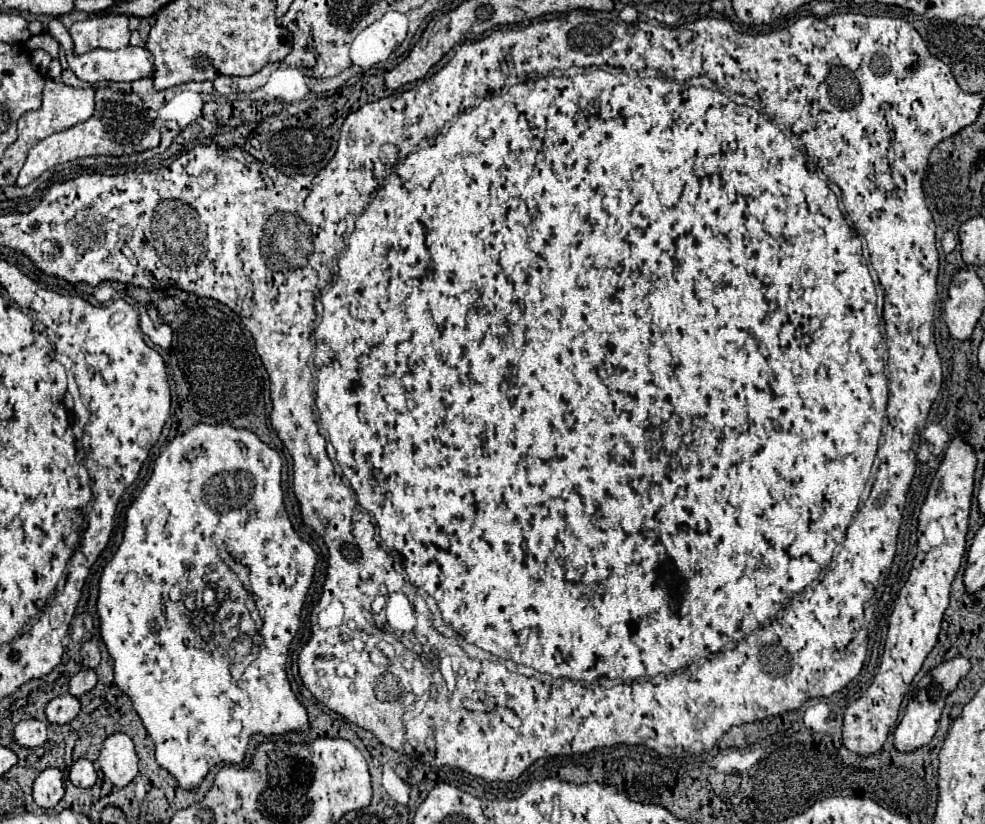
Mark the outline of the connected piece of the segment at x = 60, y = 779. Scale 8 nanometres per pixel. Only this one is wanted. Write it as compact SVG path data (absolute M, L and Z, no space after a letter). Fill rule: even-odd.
M46 768L32 788L34 802L42 808L54 808L64 796L64 774L58 768Z

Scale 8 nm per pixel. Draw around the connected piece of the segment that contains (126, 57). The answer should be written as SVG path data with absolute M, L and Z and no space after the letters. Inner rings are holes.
M58 18L50 20L48 28L46 28L46 34L50 34L66 52L66 60L68 60L68 66L70 70L84 82L88 84L94 84L94 82L100 82L100 80L114 80L114 82L132 82L132 80L138 80L138 78L144 78L144 76L150 76L154 72L154 56L148 48L134 48L134 46L126 46L126 48L120 48L120 50L104 50L104 48L98 48L98 50L90 50L86 54L74 54L74 42L68 34L68 30L62 26L62 22Z

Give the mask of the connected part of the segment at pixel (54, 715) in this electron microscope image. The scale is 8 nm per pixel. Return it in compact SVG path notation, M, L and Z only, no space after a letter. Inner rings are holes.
M62 694L46 706L46 716L52 724L66 724L80 712L80 700L72 694Z

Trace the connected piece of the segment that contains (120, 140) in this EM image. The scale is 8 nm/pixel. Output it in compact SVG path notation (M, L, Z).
M98 88L96 90L96 110L94 114L82 122L76 124L68 130L56 132L38 144L32 146L26 164L20 170L18 176L18 186L26 186L32 180L36 180L42 172L48 168L74 160L74 158L86 158L86 156L122 156L122 154L136 154L144 152L148 148L154 148L160 144L160 132L154 130L152 120L148 118L148 110L140 96L134 92L114 92L110 88Z

